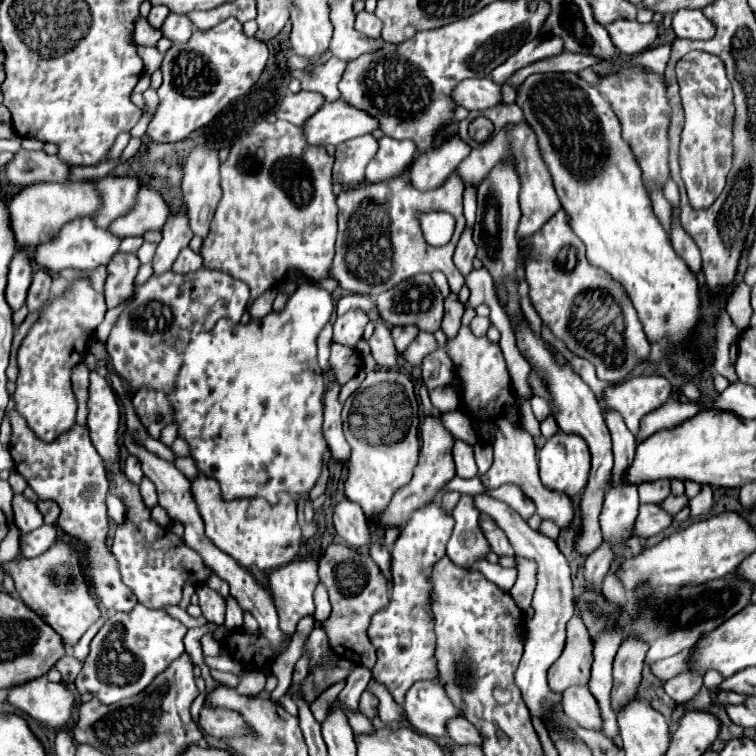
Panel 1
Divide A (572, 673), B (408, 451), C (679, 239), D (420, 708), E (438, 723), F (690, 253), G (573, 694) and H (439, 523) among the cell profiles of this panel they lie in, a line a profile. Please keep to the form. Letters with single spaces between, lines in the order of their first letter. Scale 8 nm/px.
A
B
C F
D E
G
H

